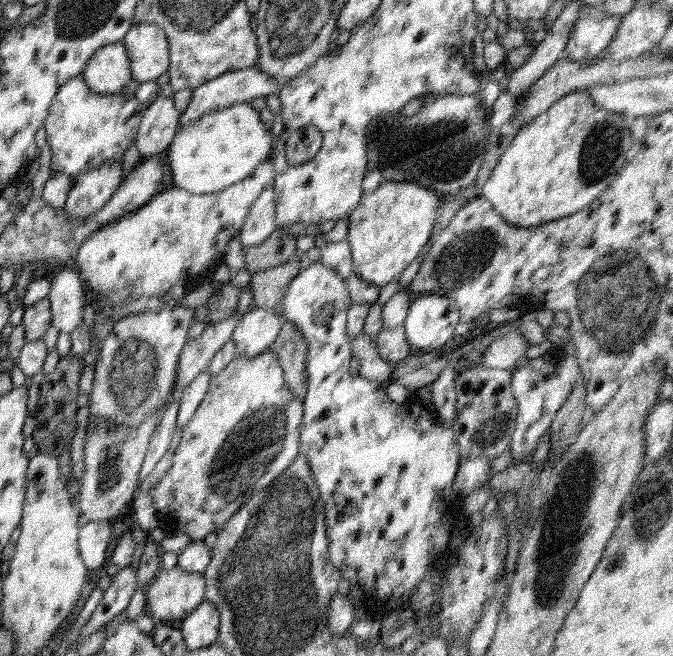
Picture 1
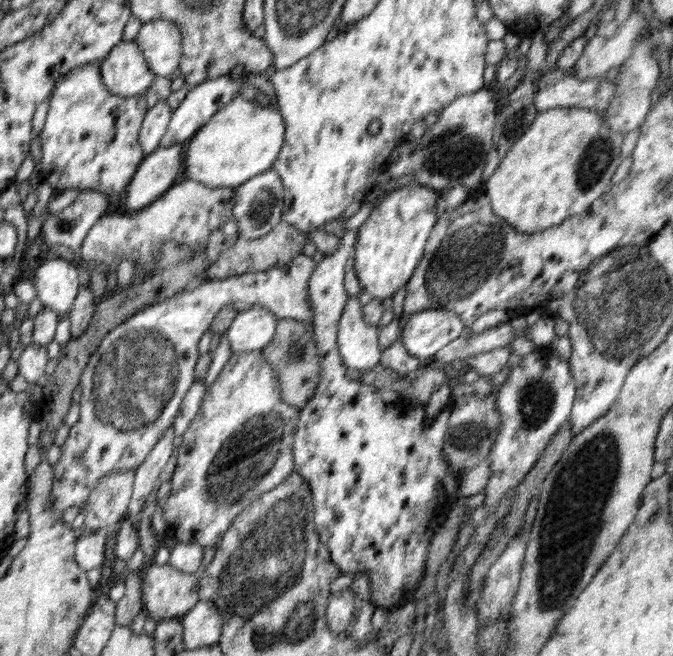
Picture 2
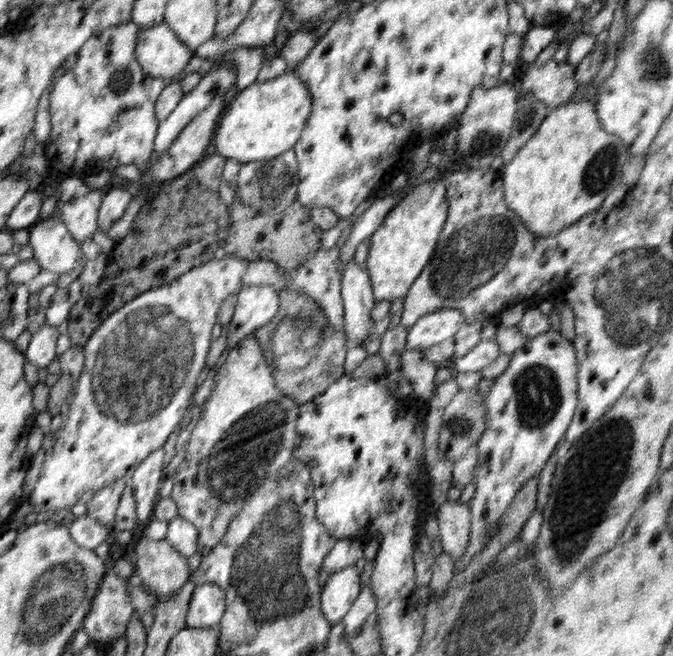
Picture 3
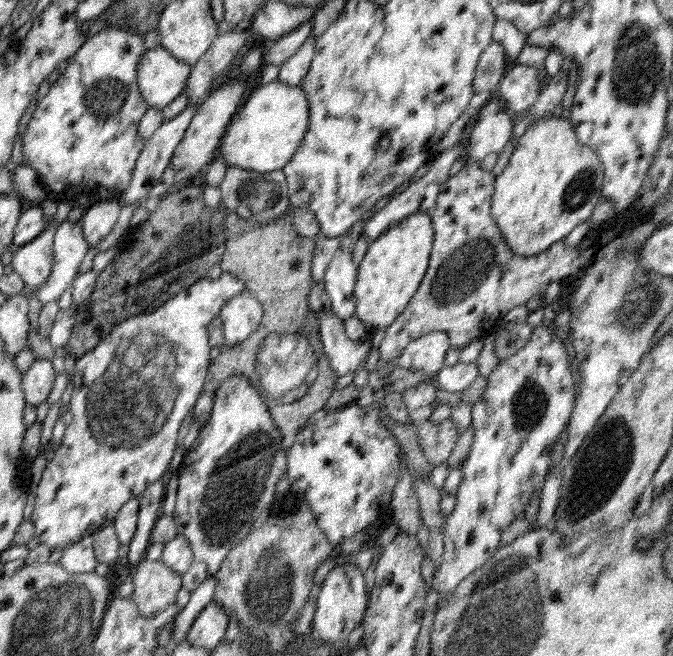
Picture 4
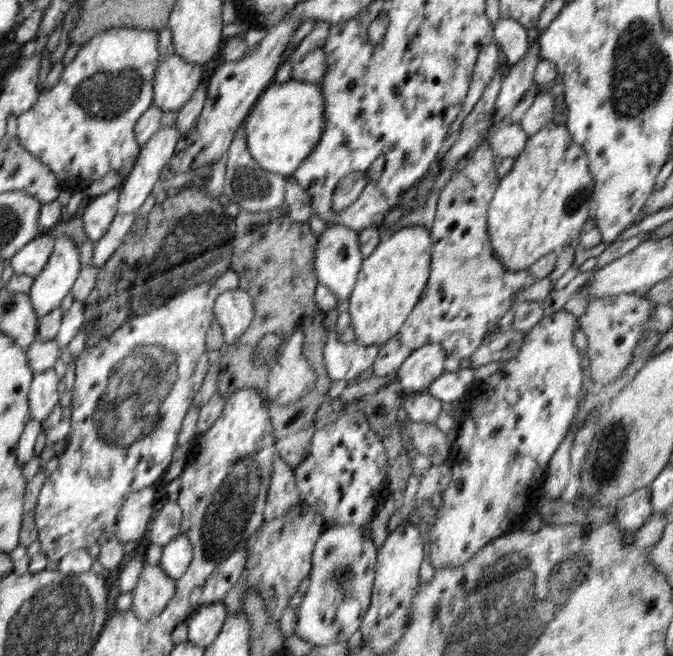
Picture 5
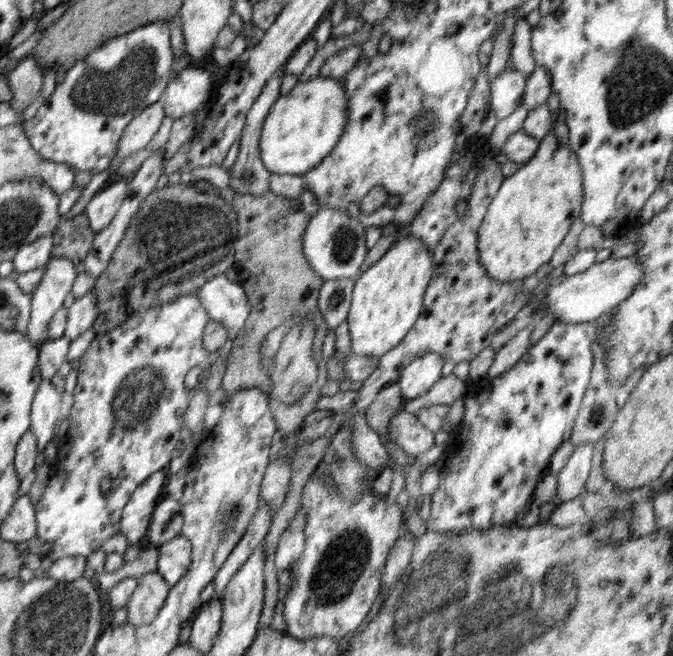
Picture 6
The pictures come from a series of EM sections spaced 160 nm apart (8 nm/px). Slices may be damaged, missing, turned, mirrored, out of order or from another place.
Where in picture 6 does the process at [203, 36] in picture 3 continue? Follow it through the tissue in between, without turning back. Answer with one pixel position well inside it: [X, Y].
[207, 9]

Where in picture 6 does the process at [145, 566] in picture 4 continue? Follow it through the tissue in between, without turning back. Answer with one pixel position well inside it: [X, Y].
[152, 592]

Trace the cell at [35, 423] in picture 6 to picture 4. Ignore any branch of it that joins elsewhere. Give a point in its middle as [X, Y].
[38, 380]

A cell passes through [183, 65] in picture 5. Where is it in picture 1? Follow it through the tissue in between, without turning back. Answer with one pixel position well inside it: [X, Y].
[108, 71]

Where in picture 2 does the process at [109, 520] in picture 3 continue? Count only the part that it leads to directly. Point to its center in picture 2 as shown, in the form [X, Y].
[108, 504]

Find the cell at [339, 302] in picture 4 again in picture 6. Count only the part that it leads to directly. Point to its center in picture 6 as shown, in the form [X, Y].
[334, 245]

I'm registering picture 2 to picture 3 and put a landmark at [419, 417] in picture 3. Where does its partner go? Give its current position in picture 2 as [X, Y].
[414, 429]

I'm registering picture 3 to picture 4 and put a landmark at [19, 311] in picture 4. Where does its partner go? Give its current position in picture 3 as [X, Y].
[28, 286]

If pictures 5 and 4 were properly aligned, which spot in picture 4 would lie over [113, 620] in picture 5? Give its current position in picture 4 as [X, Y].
[113, 620]

